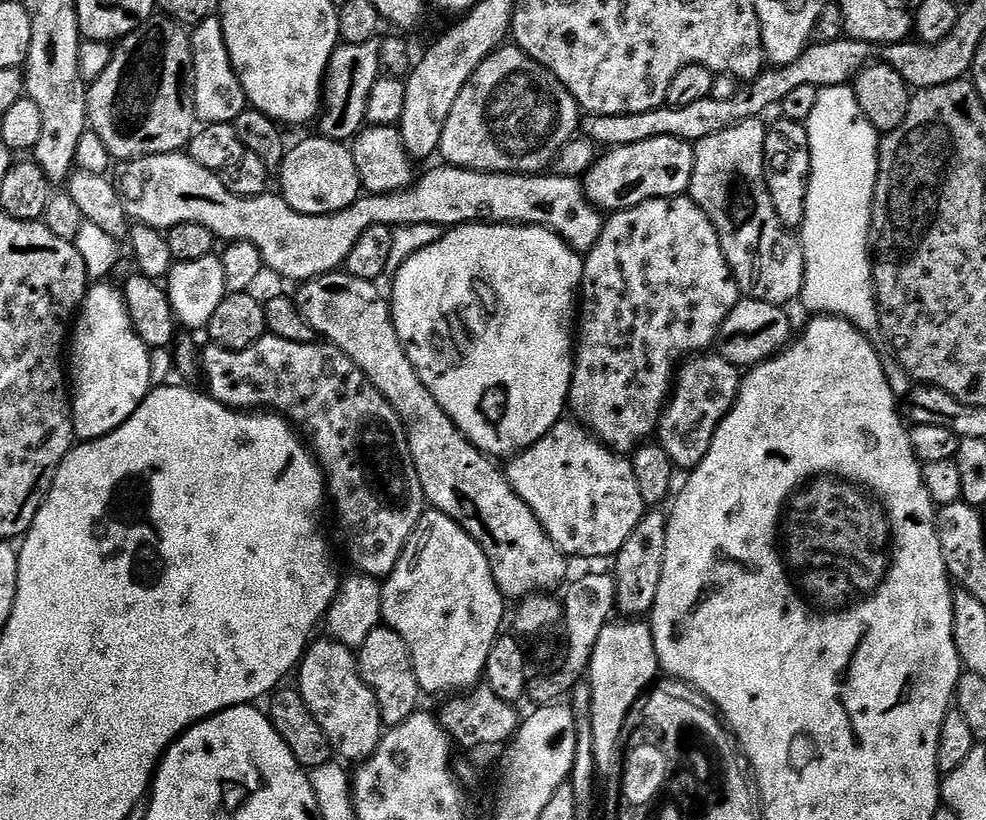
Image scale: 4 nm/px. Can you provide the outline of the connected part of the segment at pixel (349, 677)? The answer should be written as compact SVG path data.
M323 639L317 644L316 641L309 643L295 673L294 684L335 755L344 762L363 762L376 752L382 739L380 707L372 689L364 685L353 649L334 639Z

